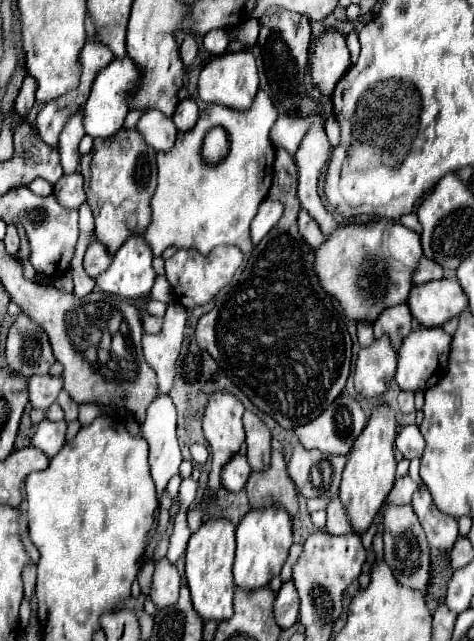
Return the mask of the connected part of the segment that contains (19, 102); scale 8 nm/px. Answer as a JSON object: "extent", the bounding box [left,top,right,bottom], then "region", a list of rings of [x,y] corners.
{"extent":[16,77,34,119],"region":[[[24,77],[24,83],[22,83],[22,89],[18,93],[18,99],[16,99],[16,115],[20,119],[26,119],[26,115],[30,113],[34,105],[34,79],[30,77]]]}

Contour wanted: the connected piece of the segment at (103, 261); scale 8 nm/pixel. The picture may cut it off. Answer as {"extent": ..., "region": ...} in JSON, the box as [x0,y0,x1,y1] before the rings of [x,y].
{"extent":[84,241,114,279],"region":[[[96,241],[88,247],[88,251],[84,255],[84,271],[92,279],[96,279],[100,273],[104,273],[110,267],[112,259],[114,259],[114,255],[108,251],[108,247],[104,247],[104,243]]]}

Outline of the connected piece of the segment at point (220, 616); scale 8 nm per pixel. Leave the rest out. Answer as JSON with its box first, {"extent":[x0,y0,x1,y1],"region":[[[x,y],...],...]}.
{"extent":[186,519,234,621],"region":[[[210,519],[200,525],[200,529],[190,537],[186,549],[186,579],[192,593],[192,603],[198,615],[204,621],[226,621],[230,619],[232,611],[232,597],[234,597],[234,579],[232,579],[232,561],[234,561],[234,525],[228,519]]]}

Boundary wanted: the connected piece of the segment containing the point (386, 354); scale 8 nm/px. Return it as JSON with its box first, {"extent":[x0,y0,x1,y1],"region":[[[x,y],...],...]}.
{"extent":[354,335,396,399],"region":[[[382,335],[380,339],[374,339],[370,347],[360,349],[356,359],[356,371],[354,371],[354,385],[360,397],[372,399],[382,395],[390,381],[394,379],[396,371],[396,351],[390,345],[390,339]]]}

